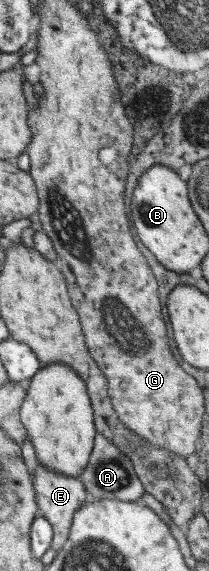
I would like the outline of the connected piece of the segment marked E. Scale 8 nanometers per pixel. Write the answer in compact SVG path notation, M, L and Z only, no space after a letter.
M39 463L39 467L35 471L35 485L40 511L54 527L55 535L51 548L59 552L63 549L65 542L72 533L72 525L76 511L91 499L91 495L80 477L57 473L57 470L47 469L41 463Z

